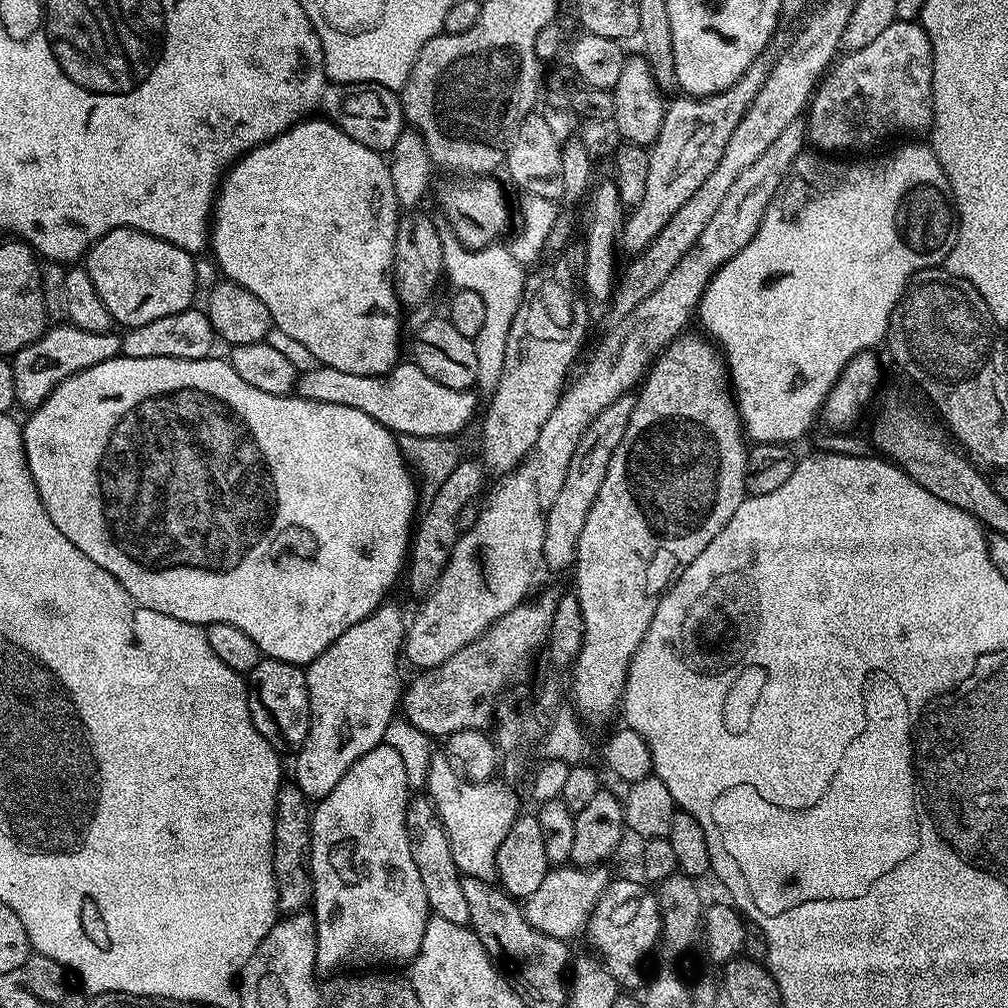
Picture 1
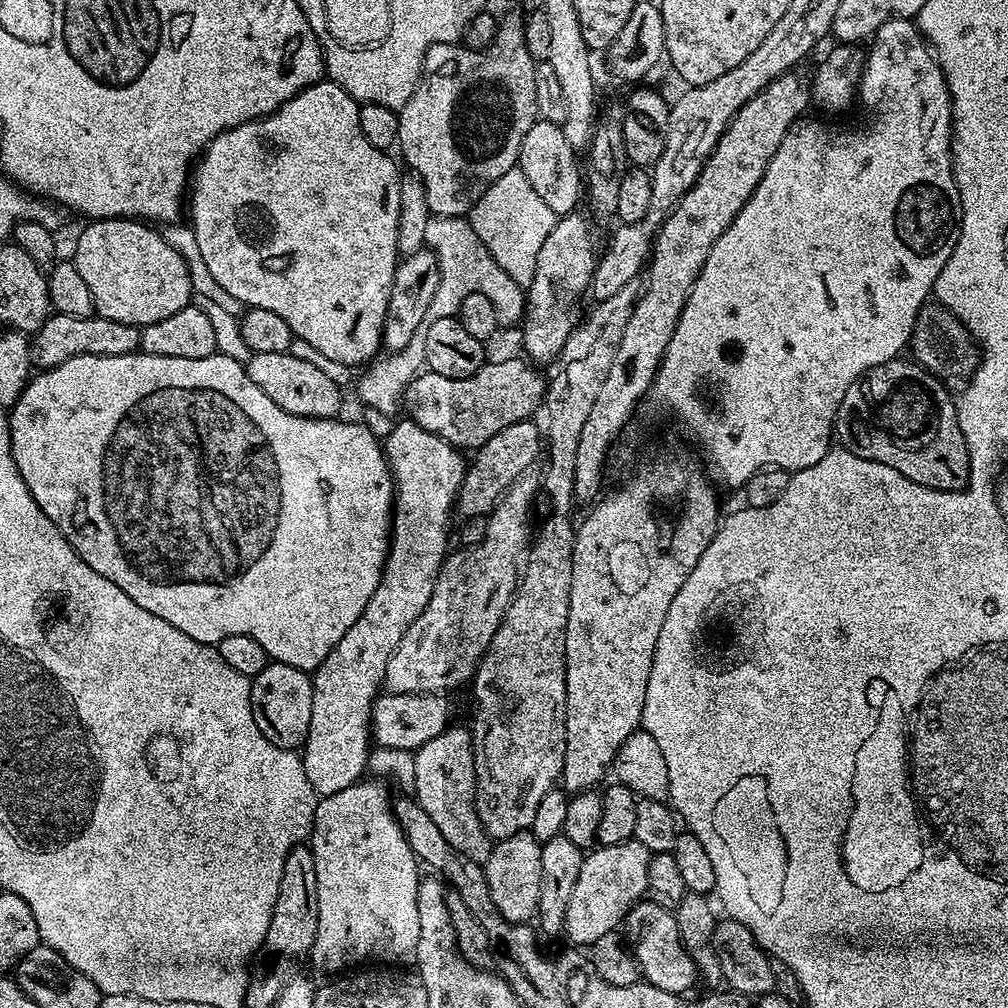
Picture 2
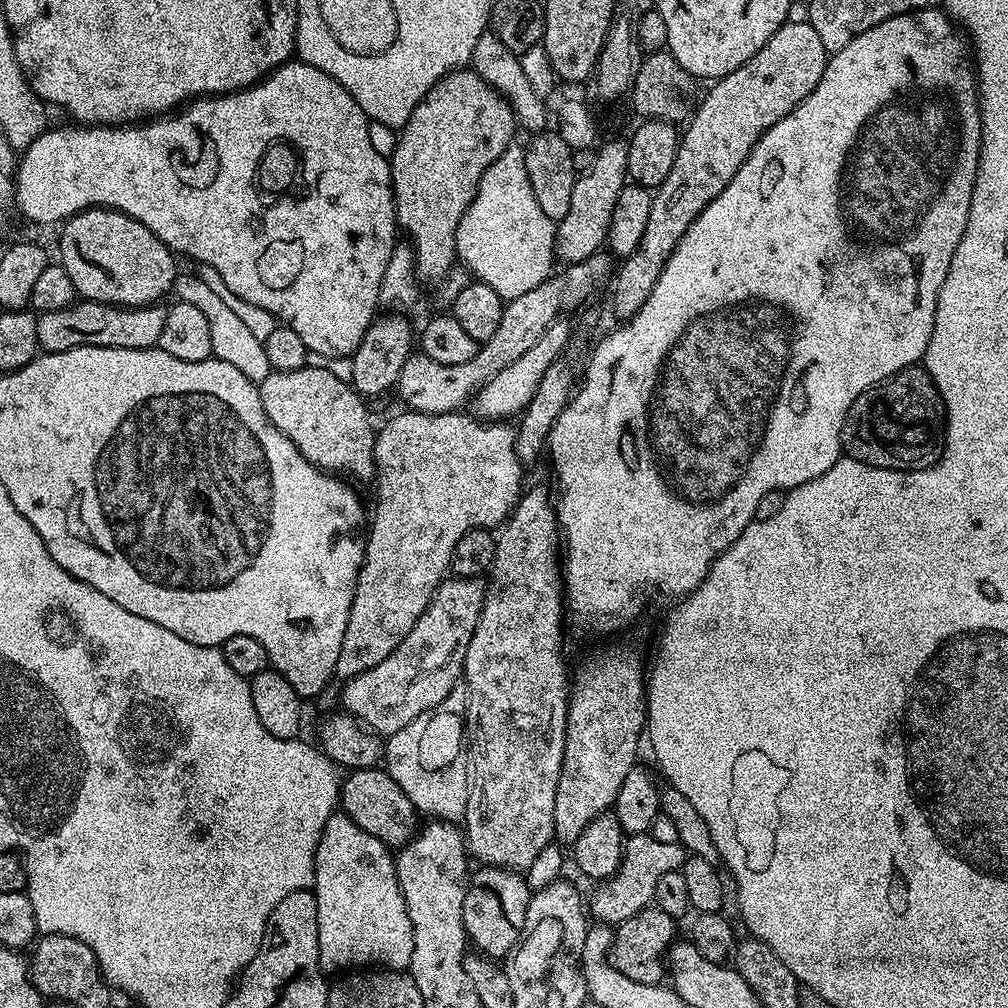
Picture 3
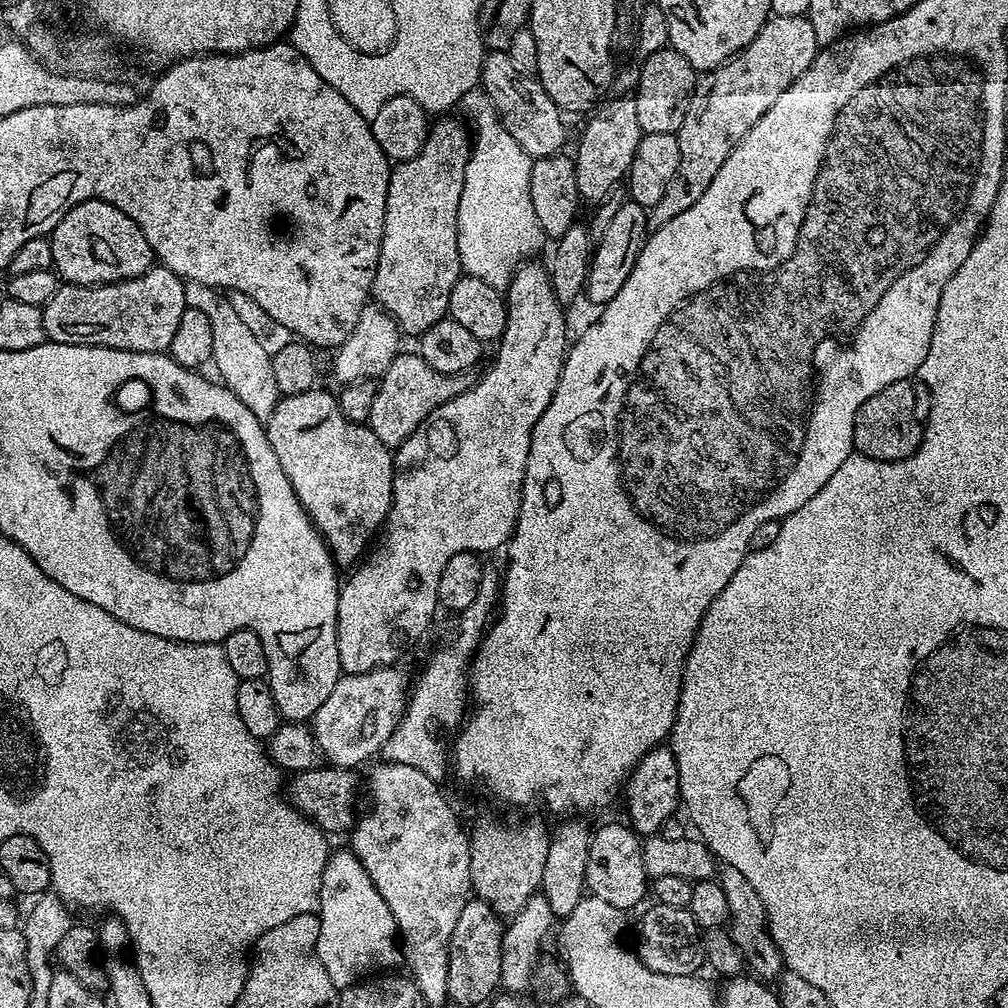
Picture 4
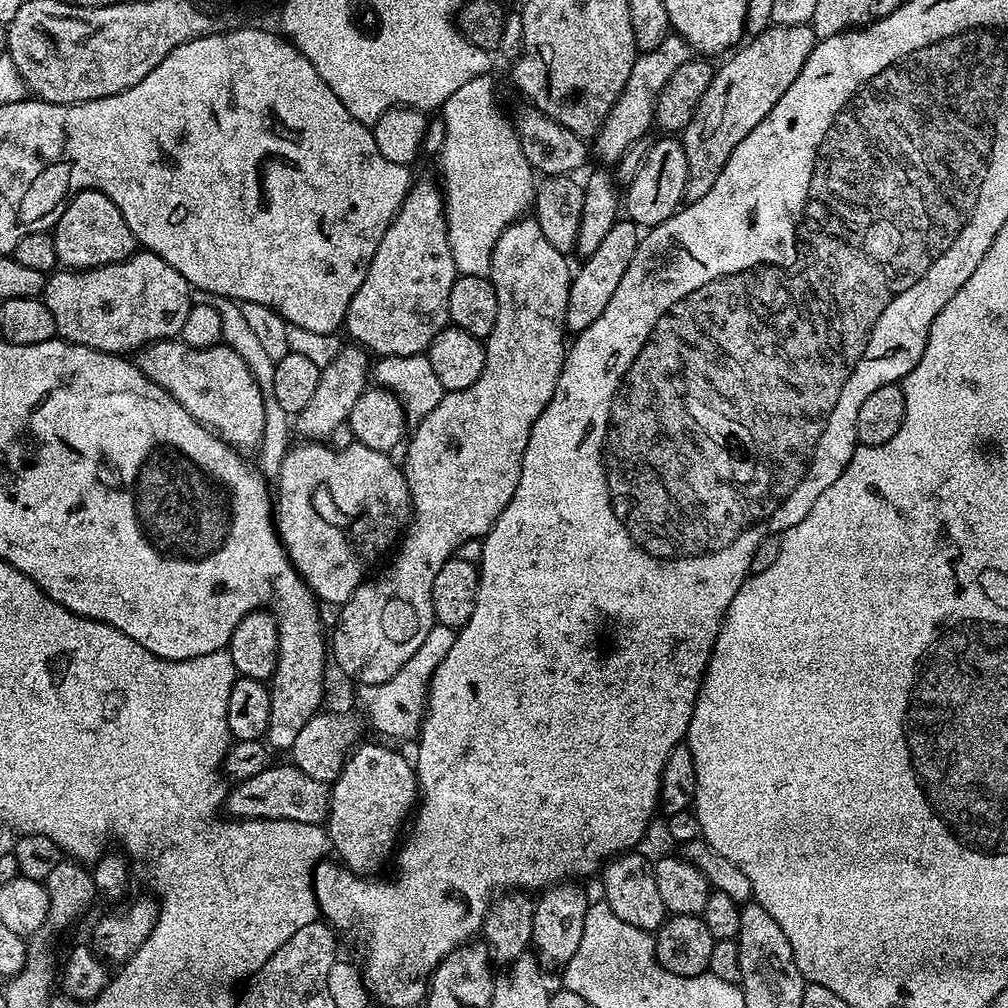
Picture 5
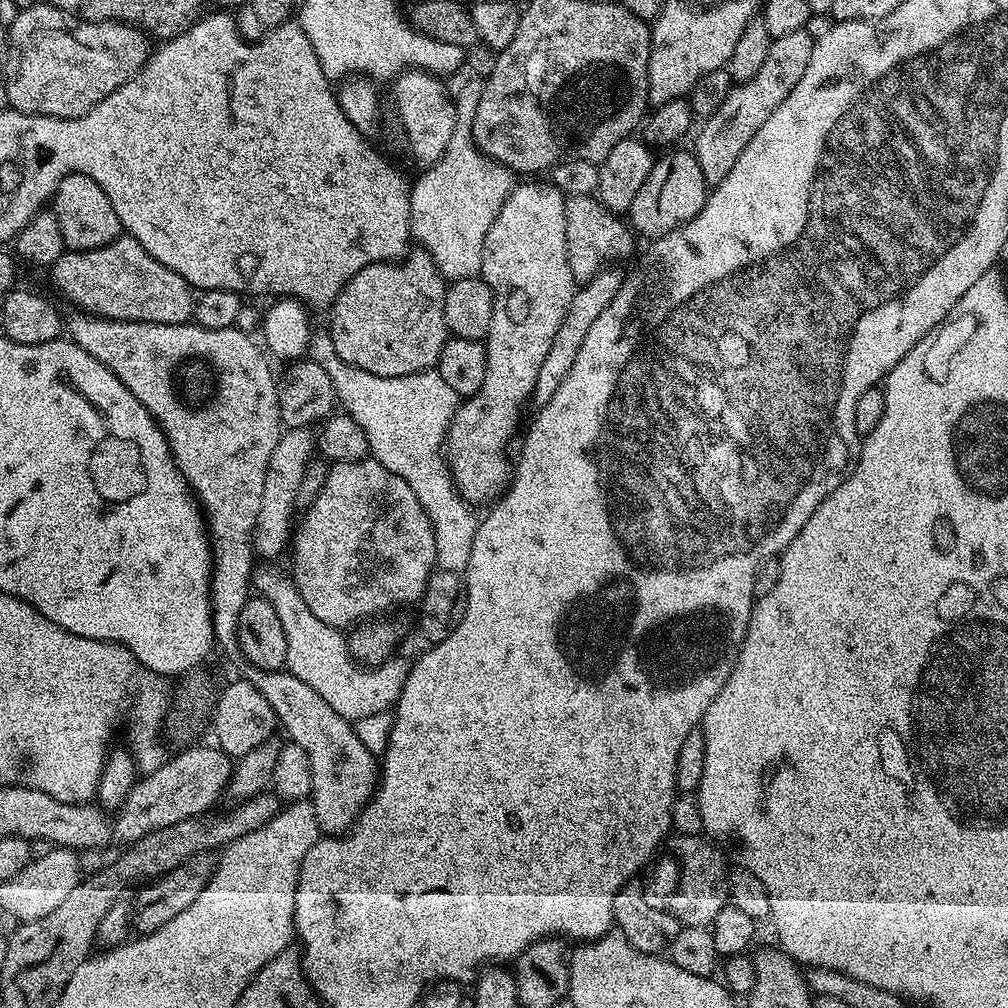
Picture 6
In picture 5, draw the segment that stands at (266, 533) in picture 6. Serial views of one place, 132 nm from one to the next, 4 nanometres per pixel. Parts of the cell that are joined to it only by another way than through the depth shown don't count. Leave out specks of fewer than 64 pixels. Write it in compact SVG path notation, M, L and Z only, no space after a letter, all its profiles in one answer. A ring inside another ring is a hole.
M341 347L340 353L330 362L330 366L320 369L318 386L314 395L301 412L295 413L294 428L301 432L301 437L312 442L320 442L328 438L339 423L347 421L350 410L354 410L354 402L364 393L370 384L370 364L368 368L369 353L363 347Z

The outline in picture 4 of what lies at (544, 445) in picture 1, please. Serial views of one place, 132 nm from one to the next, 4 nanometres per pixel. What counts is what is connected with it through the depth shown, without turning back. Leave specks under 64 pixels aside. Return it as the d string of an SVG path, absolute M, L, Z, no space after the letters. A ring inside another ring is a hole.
M400 666L375 668L353 676L341 675L334 690L330 690L330 698L318 706L310 721L321 757L333 768L356 770L359 764L367 765L383 753L384 744L404 717L409 699L410 680L408 684L408 676Z

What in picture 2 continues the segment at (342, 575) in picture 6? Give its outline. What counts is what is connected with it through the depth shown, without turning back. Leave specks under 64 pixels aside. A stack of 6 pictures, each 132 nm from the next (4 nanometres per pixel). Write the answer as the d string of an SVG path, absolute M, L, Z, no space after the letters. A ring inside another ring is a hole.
M289 351L275 352L274 354L262 354L253 352L246 360L248 377L270 402L282 406L295 416L319 416L321 418L332 418L337 415L340 408L340 394L342 388L334 381L326 378L317 367L309 362L302 362L299 358L294 358Z

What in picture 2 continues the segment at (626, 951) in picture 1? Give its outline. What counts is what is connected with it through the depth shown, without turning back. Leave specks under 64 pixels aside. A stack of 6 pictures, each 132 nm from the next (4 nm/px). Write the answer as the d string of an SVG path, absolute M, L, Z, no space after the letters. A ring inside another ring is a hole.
M651 898L641 899L622 921L622 936L630 949L640 975L658 990L684 994L696 979L695 964L680 937L678 922L669 909L658 906Z

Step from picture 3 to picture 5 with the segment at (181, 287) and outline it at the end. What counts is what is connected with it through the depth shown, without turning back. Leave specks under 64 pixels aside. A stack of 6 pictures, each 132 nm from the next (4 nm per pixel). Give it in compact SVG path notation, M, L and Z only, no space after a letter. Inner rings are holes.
M193 289L192 300L195 304L212 305L218 310L222 321L222 339L221 341L228 345L228 348L234 350L243 362L245 362L250 370L252 377L263 397L263 438L259 443L258 453L260 452L260 464L258 470L264 478L270 482L279 479L282 458L287 452L290 441L288 441L288 428L290 432L290 416L289 413L282 410L282 406L278 404L278 400L271 394L273 392L274 370L276 363L268 356L268 353L261 347L259 339L251 331L244 315L241 312L241 305L235 301L227 299L225 296L212 295L208 291Z

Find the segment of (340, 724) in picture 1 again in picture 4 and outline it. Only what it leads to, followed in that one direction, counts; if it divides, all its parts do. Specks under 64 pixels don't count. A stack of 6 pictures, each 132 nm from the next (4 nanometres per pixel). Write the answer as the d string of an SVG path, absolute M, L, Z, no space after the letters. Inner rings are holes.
M525 262L516 269L512 275L512 281L506 289L506 299L508 301L508 321L506 330L498 341L500 349L496 352L496 357L492 360L492 368L484 372L484 377L477 379L472 387L468 388L458 398L438 406L432 411L427 420L423 420L395 449L392 457L392 505L388 511L388 519L384 522L384 527L378 536L378 543L351 569L349 580L345 579L340 585L338 594L338 622L336 623L336 637L338 638L338 662L341 673L353 676L369 672L375 668L387 668L395 665L400 656L424 631L428 628L428 623L432 620L432 615L438 612L440 599L438 598L438 578L442 578L442 569L446 567L446 562L454 558L454 554L463 552L474 552L485 554L492 552L495 548L503 549L512 538L512 531L516 528L516 519L520 509L520 499L524 489L524 475L526 474L526 462L530 458L530 438L538 418L550 406L554 398L554 390L560 381L560 375L564 369L564 357L570 347L570 336L568 340L568 324L564 321L565 309L562 307L559 298L554 294L552 283L548 277L547 267L543 263Z

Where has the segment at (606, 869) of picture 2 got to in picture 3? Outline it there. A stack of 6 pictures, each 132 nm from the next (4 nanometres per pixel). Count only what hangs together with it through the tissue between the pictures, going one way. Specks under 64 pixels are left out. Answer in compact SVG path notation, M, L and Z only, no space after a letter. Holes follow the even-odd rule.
M648 832L629 835L624 842L620 869L616 871L615 876L603 881L597 887L600 889L592 896L591 915L593 917L596 915L595 919L599 923L615 926L621 924L626 918L638 914L653 903L654 886L658 886L658 881L666 874L681 871L685 859L686 853L681 843L658 842L658 838L654 838Z

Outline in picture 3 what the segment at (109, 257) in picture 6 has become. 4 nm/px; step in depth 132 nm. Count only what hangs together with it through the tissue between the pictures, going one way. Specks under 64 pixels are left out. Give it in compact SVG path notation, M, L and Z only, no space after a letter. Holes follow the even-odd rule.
M81 299L66 310L50 310L36 316L38 342L44 352L65 352L82 346L99 348L154 348L162 338L168 308L147 304L145 308L120 308L116 304L99 304Z

